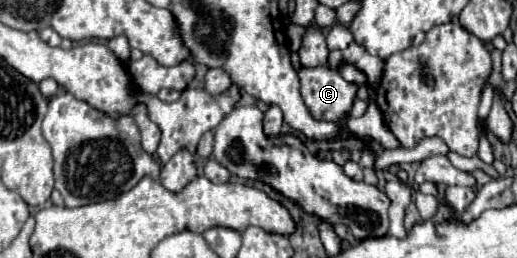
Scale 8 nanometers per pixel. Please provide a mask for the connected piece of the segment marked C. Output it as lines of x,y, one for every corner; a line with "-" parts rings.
327,65
299,67
297,75
303,101
315,119
339,123
349,115
359,89
355,83
345,81
339,71

